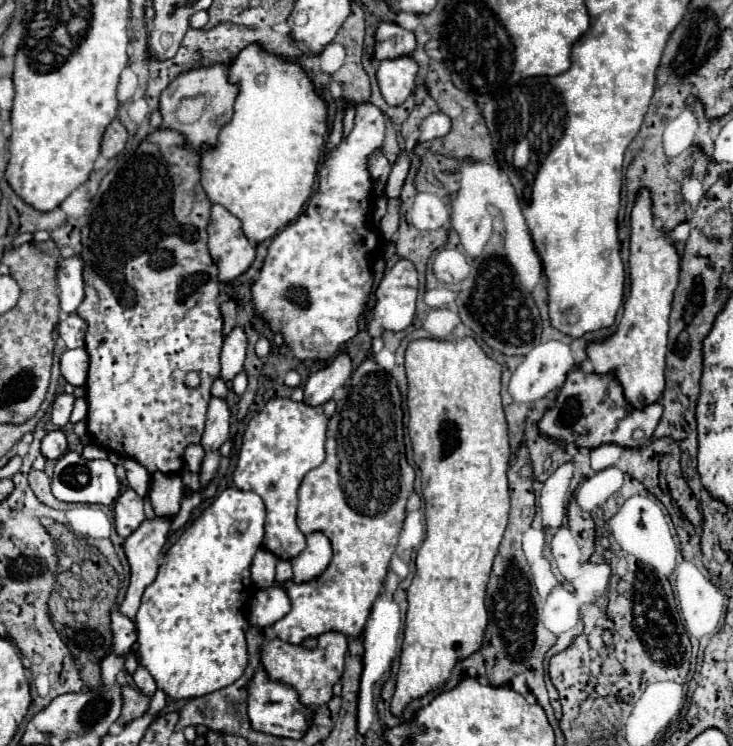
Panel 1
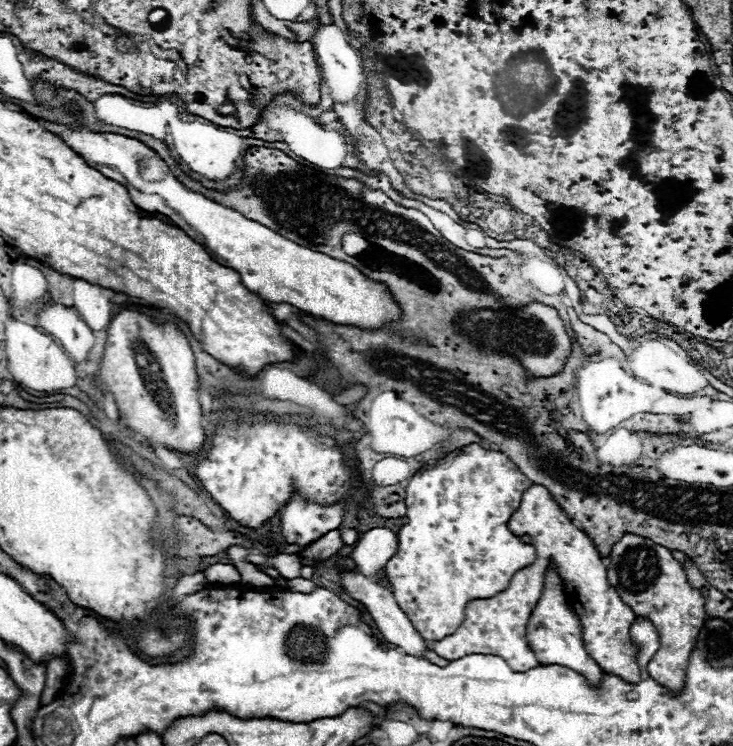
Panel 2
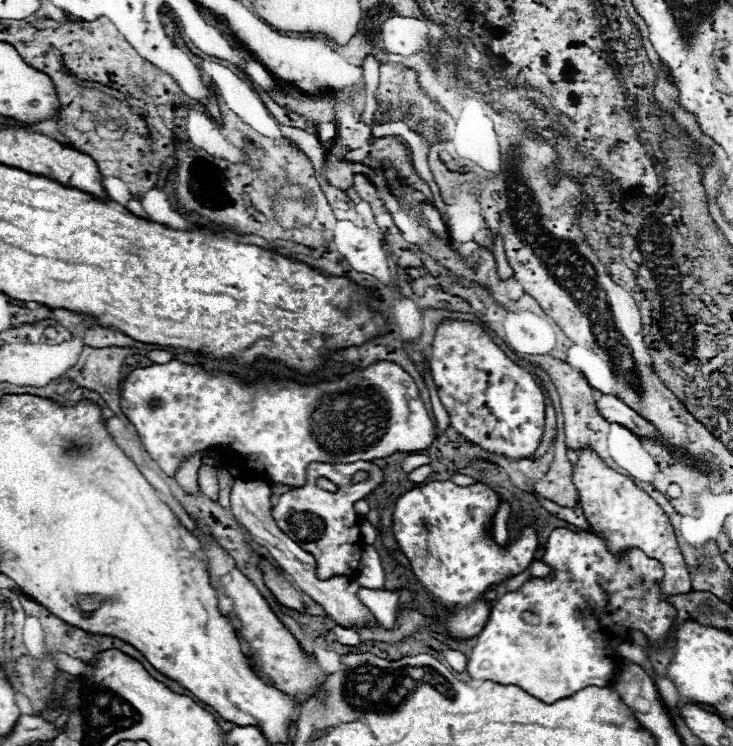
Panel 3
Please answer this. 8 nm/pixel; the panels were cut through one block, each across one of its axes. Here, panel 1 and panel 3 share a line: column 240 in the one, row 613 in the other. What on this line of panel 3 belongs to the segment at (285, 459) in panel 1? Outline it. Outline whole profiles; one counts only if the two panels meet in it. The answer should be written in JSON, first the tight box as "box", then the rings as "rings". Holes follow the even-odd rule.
{"box":[392,480,538,640],"rings":[[[434,480],[430,484],[418,486],[406,494],[402,494],[396,502],[394,516],[392,516],[392,530],[394,538],[404,552],[404,556],[410,562],[412,574],[418,580],[418,584],[430,594],[434,604],[442,604],[448,612],[448,618],[444,622],[444,628],[448,630],[448,638],[452,640],[470,640],[480,634],[480,630],[488,622],[490,606],[482,598],[482,594],[494,586],[504,582],[506,578],[512,578],[516,574],[522,574],[532,562],[534,562],[534,550],[538,546],[538,534],[532,526],[522,526],[514,540],[510,540],[504,548],[494,542],[494,536],[490,532],[494,516],[498,512],[500,498],[498,494],[488,488],[486,484],[478,482],[472,486],[458,486],[452,480]]]}

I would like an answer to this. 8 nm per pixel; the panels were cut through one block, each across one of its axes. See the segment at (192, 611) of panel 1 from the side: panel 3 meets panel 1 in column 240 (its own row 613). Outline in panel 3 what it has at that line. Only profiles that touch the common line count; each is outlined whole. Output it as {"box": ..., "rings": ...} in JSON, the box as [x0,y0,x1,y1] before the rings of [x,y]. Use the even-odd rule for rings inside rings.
{"box":[466,528,676,704],"rings":[[[556,528],[546,542],[542,562],[554,568],[554,578],[534,578],[520,590],[504,594],[492,606],[490,620],[478,634],[476,644],[468,654],[466,670],[470,678],[514,684],[550,704],[560,698],[568,698],[588,686],[610,686],[618,660],[614,646],[628,640],[628,630],[644,632],[644,636],[648,636],[648,640],[654,644],[662,644],[662,640],[668,636],[676,618],[676,610],[666,602],[666,596],[662,596],[656,586],[656,582],[664,574],[662,564],[654,558],[648,558],[642,550],[630,550],[628,556],[618,562],[608,552],[604,538],[600,538],[598,534]]]}

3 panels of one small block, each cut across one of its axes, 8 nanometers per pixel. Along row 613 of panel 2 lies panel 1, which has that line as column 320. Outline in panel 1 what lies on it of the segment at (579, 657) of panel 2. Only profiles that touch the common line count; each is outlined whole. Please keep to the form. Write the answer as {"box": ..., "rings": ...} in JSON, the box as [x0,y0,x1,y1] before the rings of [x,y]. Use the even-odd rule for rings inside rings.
{"box":[292,532,332,582],"rings":[[[314,532],[306,538],[306,548],[296,558],[292,558],[292,580],[308,582],[318,578],[332,560],[330,540],[322,532]]]}

